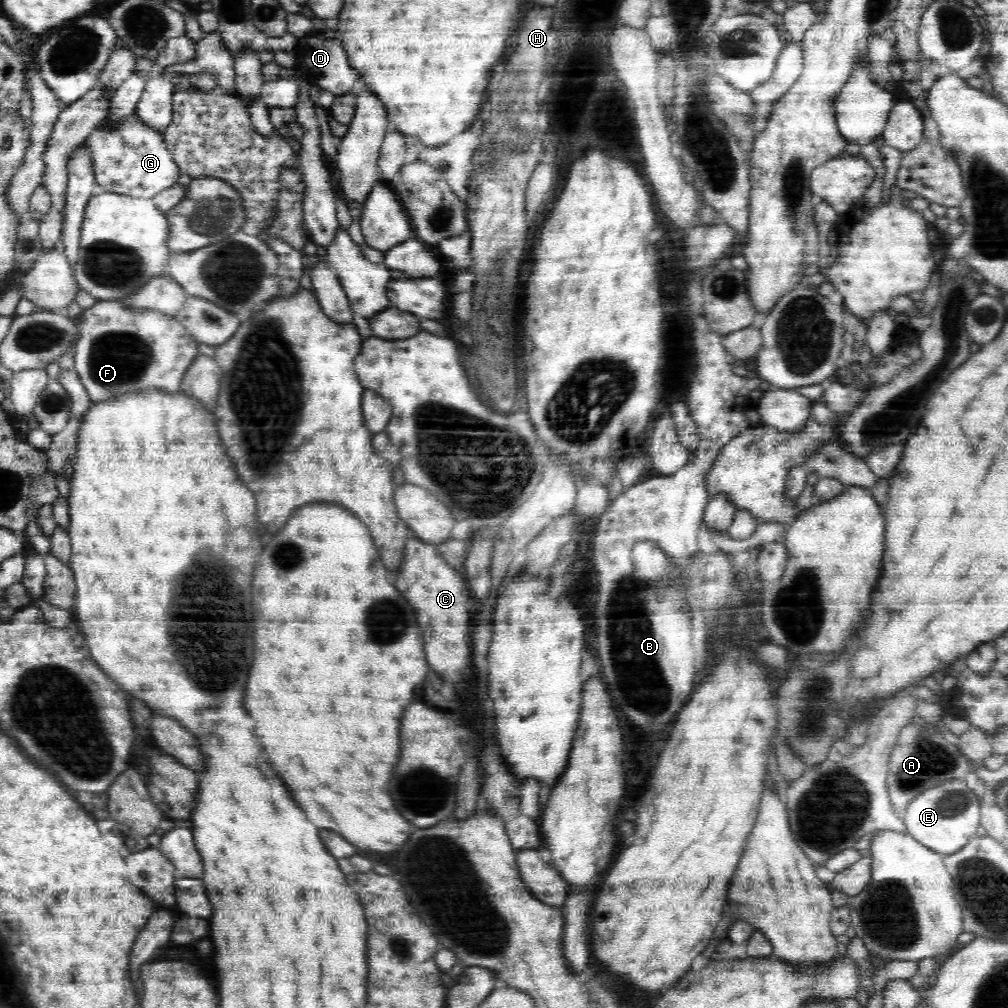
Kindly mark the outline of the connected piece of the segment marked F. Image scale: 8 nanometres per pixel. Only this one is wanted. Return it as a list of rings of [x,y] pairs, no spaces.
[[[98,301],[92,308],[84,310],[77,325],[80,338],[75,346],[74,369],[89,394],[91,402],[106,402],[122,398],[140,389],[160,389],[178,394],[186,369],[200,354],[199,343],[186,331],[174,316],[157,310],[137,310],[117,301]]]

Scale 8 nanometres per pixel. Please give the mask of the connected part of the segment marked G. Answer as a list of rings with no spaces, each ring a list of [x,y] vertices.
[[[136,112],[107,127],[102,124],[95,128],[86,138],[85,148],[91,152],[96,184],[104,192],[154,198],[165,188],[177,184],[181,175],[163,135],[142,124]]]

